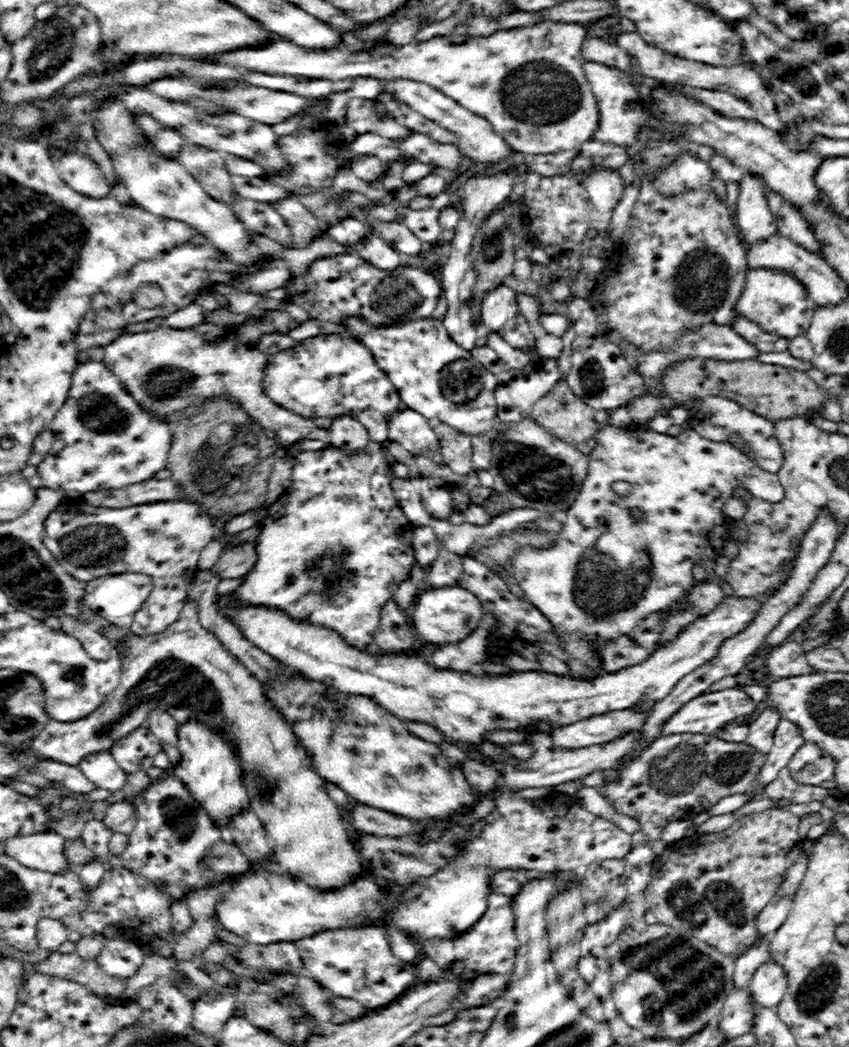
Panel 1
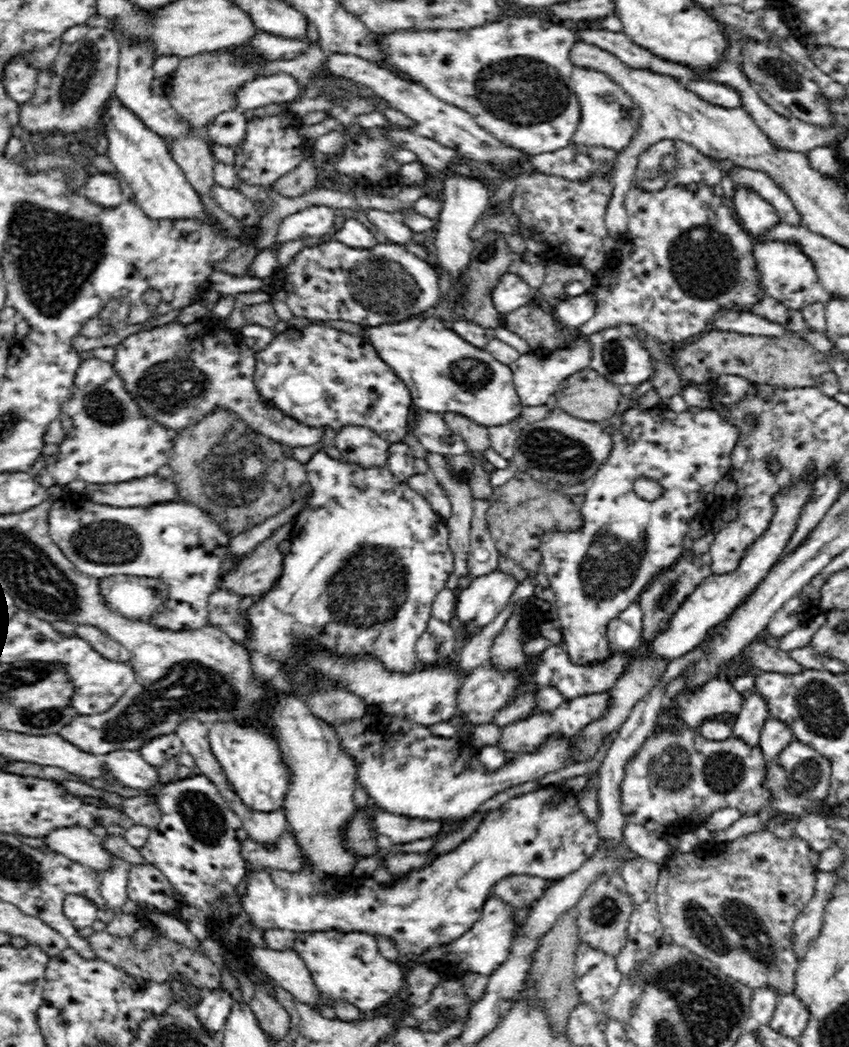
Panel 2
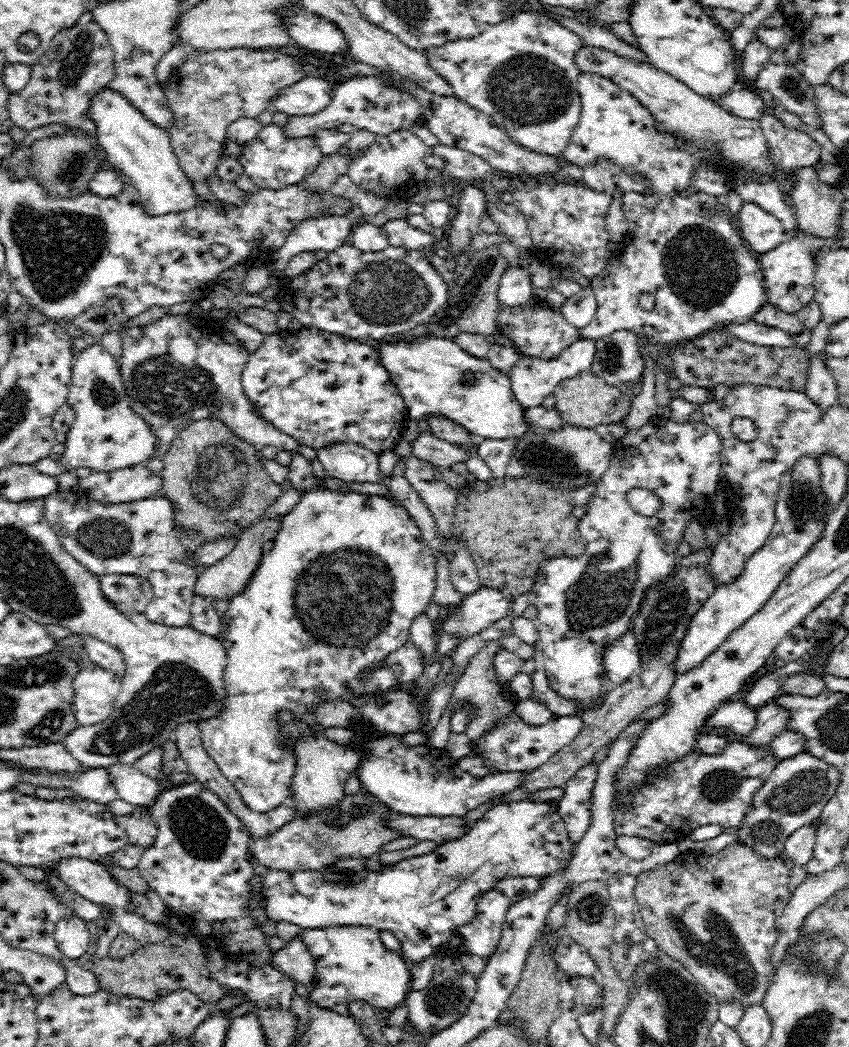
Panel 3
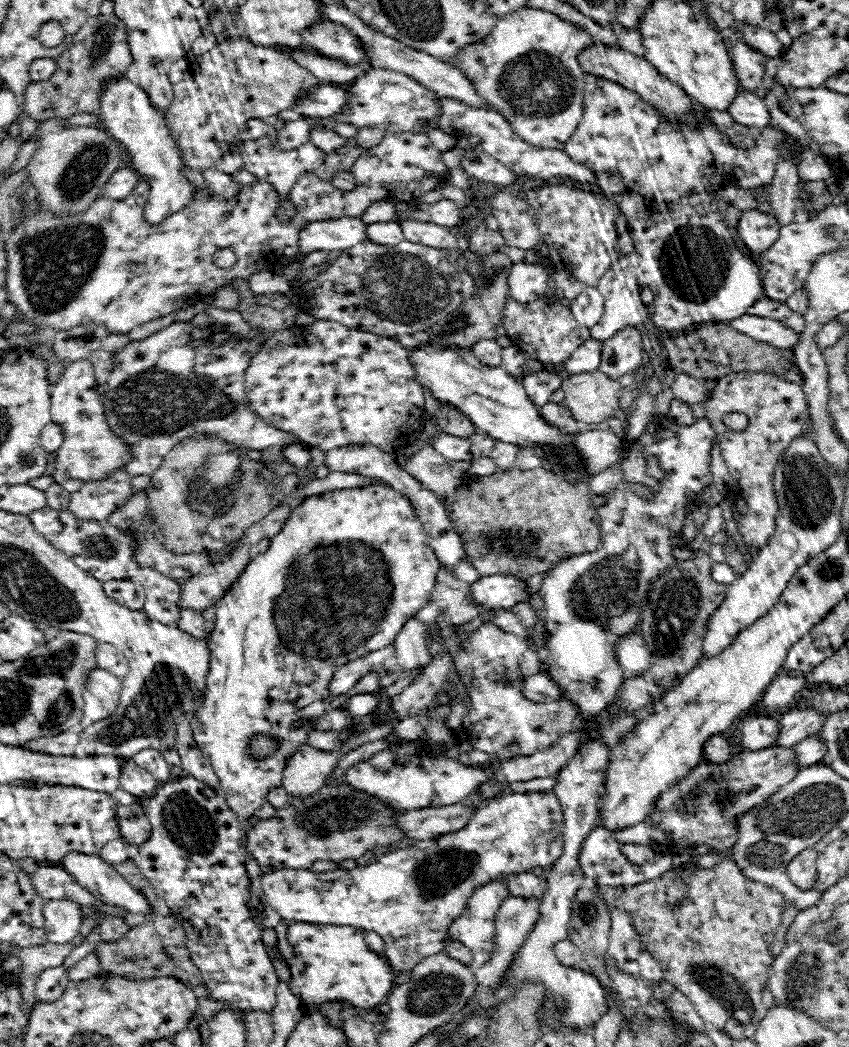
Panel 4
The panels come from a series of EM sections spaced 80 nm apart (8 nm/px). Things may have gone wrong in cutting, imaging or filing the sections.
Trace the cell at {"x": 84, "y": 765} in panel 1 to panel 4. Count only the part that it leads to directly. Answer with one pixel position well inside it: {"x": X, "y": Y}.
{"x": 135, "y": 780}

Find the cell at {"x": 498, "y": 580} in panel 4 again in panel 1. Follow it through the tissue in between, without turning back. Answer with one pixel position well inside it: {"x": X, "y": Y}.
{"x": 445, "y": 614}

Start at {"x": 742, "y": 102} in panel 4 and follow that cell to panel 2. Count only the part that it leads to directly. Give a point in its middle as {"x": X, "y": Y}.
{"x": 722, "y": 95}

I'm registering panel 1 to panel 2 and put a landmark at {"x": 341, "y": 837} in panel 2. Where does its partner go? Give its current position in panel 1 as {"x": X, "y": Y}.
{"x": 325, "y": 833}

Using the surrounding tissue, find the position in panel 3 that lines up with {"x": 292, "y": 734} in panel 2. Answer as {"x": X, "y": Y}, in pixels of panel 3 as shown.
{"x": 280, "y": 733}

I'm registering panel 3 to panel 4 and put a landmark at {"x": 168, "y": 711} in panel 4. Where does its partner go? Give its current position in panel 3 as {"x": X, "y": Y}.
{"x": 174, "y": 715}

